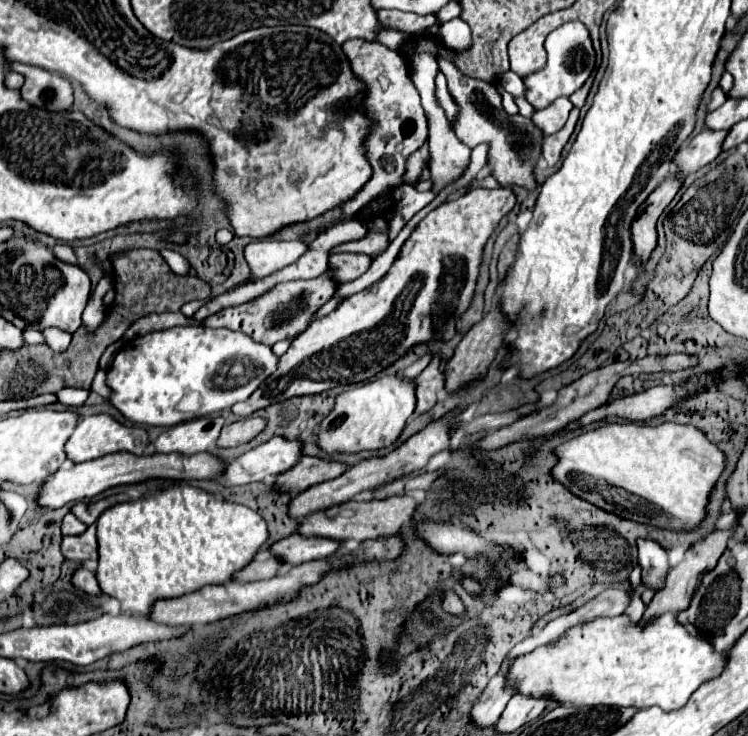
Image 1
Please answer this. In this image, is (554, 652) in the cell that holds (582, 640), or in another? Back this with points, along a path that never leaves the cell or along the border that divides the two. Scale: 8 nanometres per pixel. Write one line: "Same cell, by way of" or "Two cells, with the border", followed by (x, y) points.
Same cell, by way of (568, 648)

